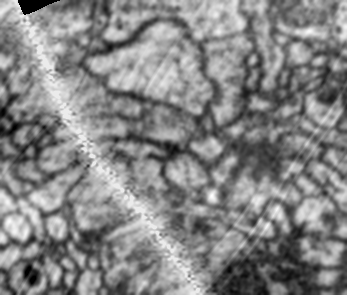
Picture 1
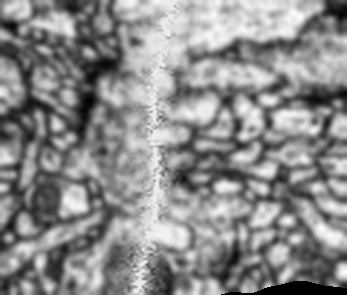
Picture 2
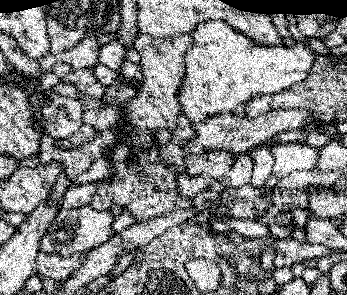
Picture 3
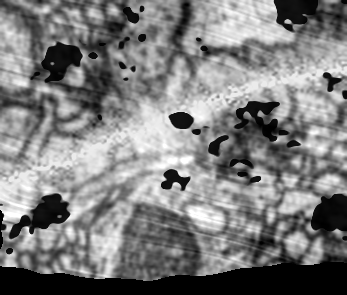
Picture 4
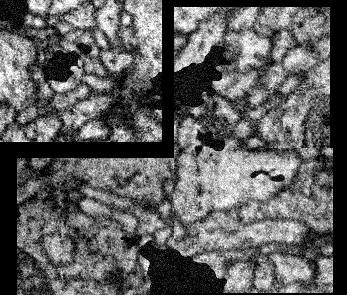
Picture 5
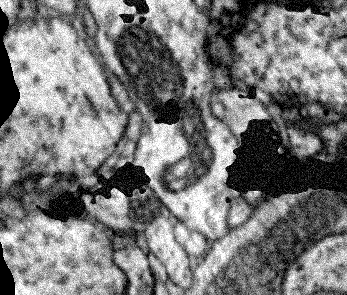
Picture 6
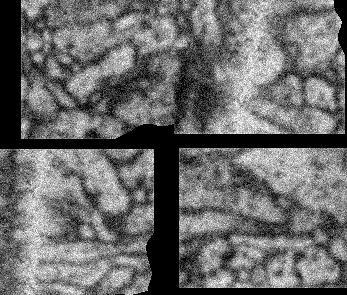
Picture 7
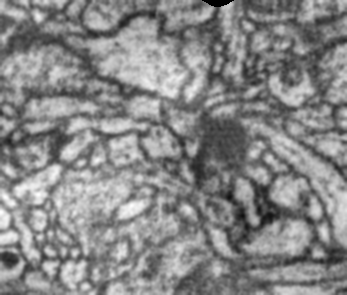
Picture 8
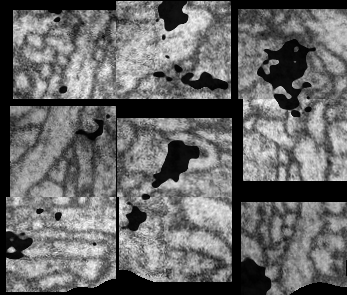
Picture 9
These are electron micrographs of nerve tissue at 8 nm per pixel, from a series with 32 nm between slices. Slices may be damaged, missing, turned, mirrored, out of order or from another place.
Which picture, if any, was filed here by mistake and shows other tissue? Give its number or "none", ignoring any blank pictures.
6

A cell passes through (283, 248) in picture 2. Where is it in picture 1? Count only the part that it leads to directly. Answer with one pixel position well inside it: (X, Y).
(88, 284)

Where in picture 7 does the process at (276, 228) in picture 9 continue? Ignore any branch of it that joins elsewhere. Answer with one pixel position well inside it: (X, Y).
(54, 68)

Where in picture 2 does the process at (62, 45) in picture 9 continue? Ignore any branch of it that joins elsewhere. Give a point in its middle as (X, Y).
(62, 24)

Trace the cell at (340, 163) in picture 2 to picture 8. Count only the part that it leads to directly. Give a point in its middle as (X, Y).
(34, 190)

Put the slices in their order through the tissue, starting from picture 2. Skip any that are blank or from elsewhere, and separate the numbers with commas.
2, 4, 3, 5, 1, 8, 7, 9

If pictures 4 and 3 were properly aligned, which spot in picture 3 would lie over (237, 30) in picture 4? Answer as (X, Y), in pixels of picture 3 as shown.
(234, 85)

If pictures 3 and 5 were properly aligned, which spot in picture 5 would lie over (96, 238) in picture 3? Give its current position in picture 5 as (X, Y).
(259, 63)

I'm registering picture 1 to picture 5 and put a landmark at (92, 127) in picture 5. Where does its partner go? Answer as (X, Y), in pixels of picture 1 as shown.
(296, 163)

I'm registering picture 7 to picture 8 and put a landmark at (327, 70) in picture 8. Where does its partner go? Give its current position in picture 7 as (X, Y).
(289, 44)

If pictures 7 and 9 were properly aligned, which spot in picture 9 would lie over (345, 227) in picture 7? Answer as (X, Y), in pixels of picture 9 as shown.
(123, 93)

